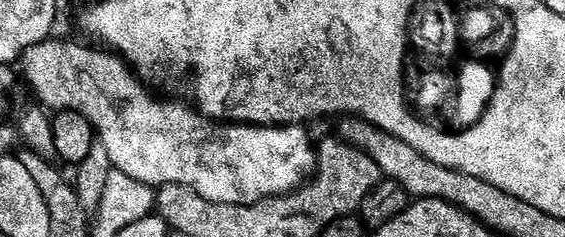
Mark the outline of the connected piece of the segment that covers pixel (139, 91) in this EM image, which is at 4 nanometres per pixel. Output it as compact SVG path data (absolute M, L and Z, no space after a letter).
M56 39L43 40L38 46L23 52L18 61L20 72L24 75L25 82L36 91L37 98L41 100L39 103L45 109L51 110L56 114L74 112L78 116L85 116L91 122L92 127L98 133L99 144L106 148L106 154L110 154L110 162L115 171L122 174L130 174L130 178L138 178L138 182L143 184L151 184L153 186L177 184L178 186L186 186L187 188L192 188L194 194L206 198L206 202L214 202L215 204L256 204L259 200L270 200L273 196L287 196L289 192L295 192L301 184L305 183L313 175L316 167L316 148L314 147L314 140L312 144L311 138L308 137L309 129L307 127L273 126L271 128L262 128L250 124L209 120L208 117L200 115L199 111L193 110L191 107L189 107L190 109L183 108L180 104L168 104L163 108L158 101L152 100L150 93L144 92L148 91L145 85L137 79L132 69L120 59L119 55L113 54L108 50L97 50L95 47L92 47L93 49L83 48L82 45L75 44L72 40Z

